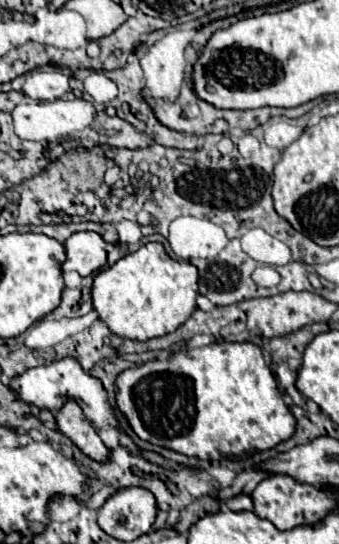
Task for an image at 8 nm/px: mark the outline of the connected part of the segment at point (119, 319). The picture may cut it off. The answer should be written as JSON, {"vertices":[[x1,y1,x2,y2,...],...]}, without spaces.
{"vertices":[[148,242,100,270,92,284,92,304,98,318,108,324,116,336,130,340,150,340,174,332,196,310,196,296,196,266,170,258,160,242]]}

